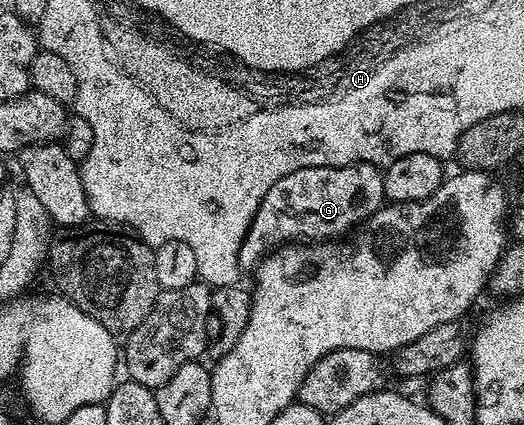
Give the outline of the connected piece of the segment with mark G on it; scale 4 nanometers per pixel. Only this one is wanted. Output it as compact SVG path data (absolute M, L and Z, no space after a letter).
M353 163L351 167L307 167L286 173L262 197L258 213L240 246L240 266L254 269L264 256L285 243L311 245L336 241L339 235L359 228L365 219L385 206L384 172L372 163Z

